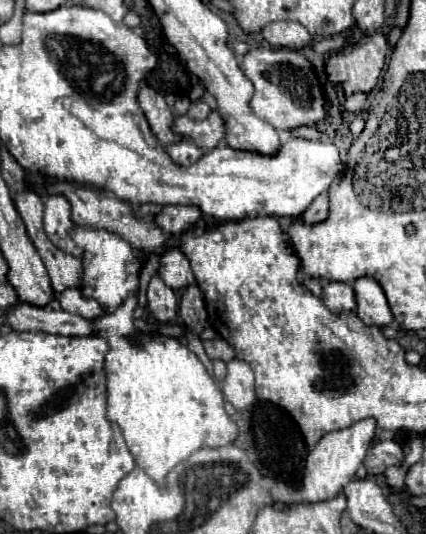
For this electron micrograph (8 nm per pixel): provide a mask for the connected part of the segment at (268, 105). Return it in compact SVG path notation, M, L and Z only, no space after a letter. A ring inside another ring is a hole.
M252 47L244 55L240 69L254 83L254 97L250 99L252 111L274 129L290 131L300 125L314 125L326 117L322 87L312 65L302 53L292 49Z

